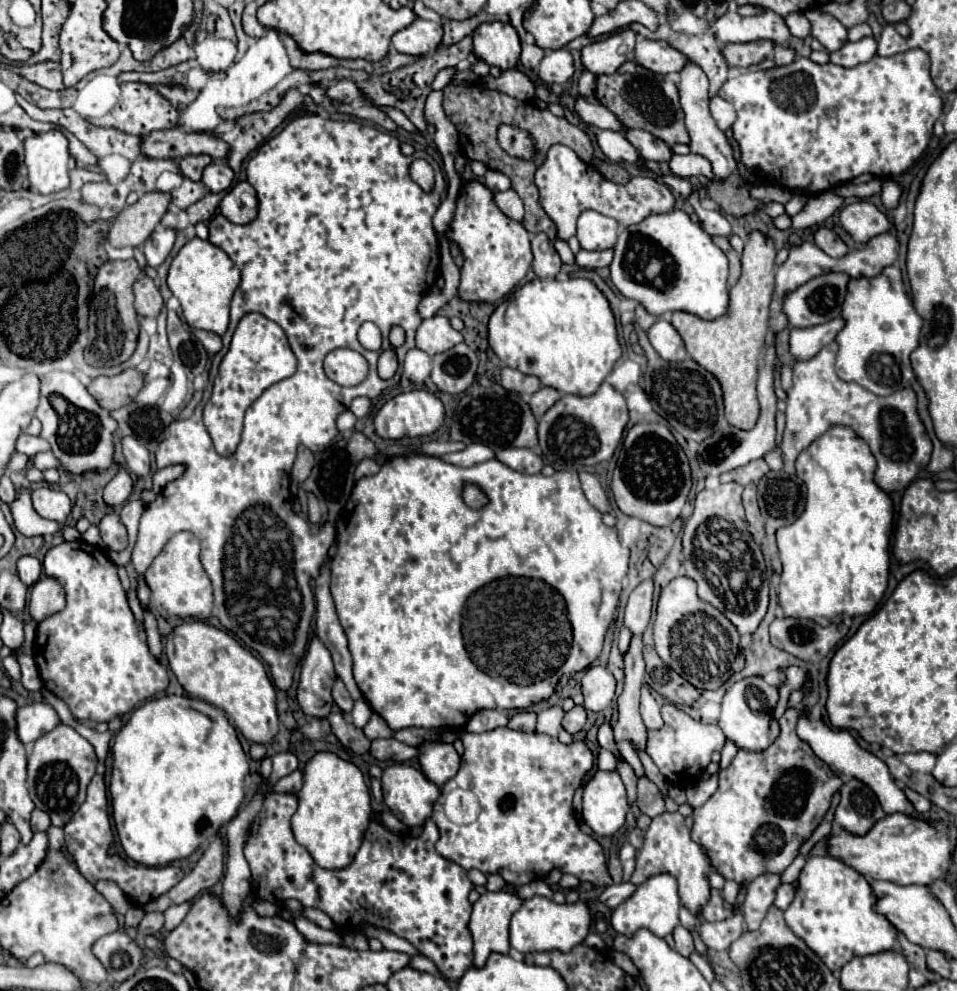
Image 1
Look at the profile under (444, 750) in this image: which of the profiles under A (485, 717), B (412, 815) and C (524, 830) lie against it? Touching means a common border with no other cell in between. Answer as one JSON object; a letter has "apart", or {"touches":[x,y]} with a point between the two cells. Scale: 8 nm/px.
{"A":"apart","B":{"touches":[429,778]},"C":{"touches":[455,774]}}

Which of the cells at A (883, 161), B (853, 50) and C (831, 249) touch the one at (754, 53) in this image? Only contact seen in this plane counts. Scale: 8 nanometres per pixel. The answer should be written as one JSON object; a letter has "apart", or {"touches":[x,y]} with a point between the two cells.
{"A":{"touches":[745,68]},"B":"apart","C":"apart"}

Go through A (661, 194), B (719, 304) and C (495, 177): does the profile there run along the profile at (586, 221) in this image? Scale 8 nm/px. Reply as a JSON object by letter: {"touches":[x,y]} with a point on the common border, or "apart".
{"A":{"touches":[598,212]},"B":{"touches":[617,238]},"C":"apart"}

